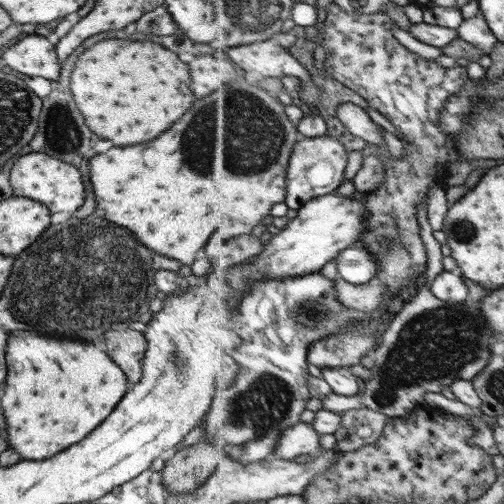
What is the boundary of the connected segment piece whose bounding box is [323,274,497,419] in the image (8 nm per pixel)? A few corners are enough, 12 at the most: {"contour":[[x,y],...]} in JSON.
{"contour":[[414,289],[364,391],[323,408],[407,417],[473,380],[497,340],[479,308]]}

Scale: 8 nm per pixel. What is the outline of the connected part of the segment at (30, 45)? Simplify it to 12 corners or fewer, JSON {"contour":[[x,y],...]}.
{"contour":[[23,37],[5,49],[5,66],[31,78],[55,80],[53,46]]}

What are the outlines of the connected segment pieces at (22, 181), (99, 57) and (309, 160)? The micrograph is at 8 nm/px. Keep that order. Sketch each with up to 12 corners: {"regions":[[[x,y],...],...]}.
{"regions":[[[39,152],[15,157],[12,196],[50,215],[83,204],[73,166]],[[103,40],[69,74],[85,126],[153,140],[193,104],[153,42]],[[334,137],[302,138],[287,172],[296,210],[337,190],[347,152]]]}

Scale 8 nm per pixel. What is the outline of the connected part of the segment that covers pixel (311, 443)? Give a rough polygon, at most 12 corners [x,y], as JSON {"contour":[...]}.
{"contour":[[301,422],[283,432],[274,456],[293,460],[320,448],[314,425]]}

